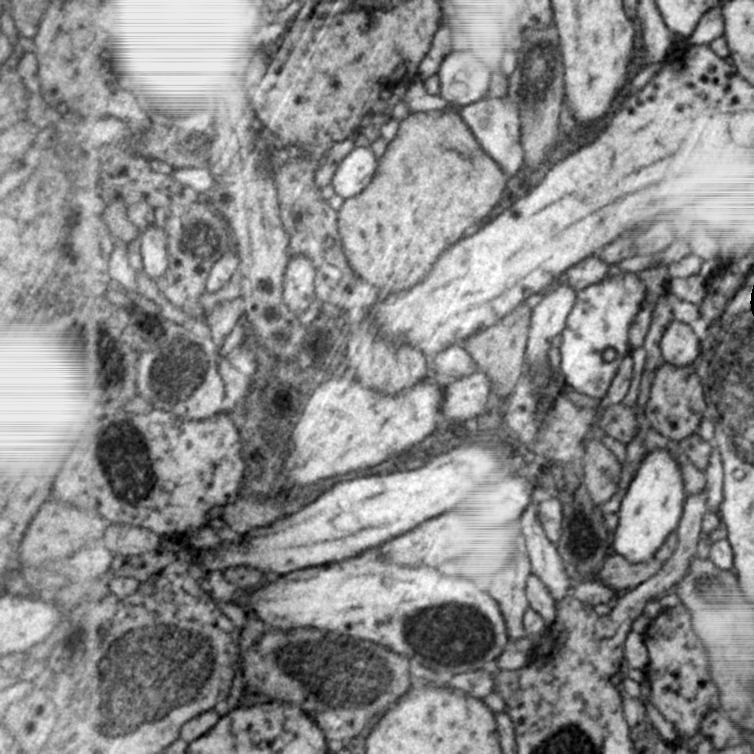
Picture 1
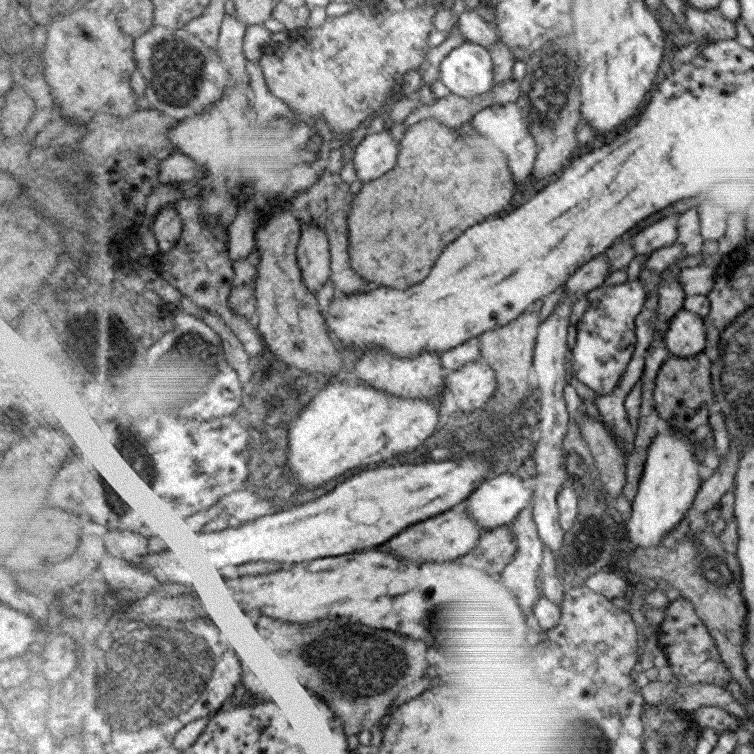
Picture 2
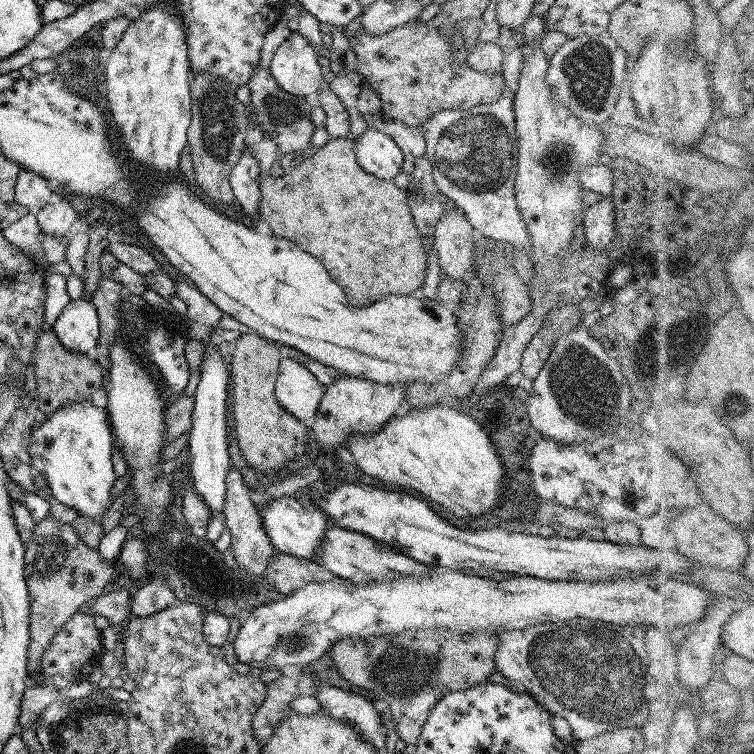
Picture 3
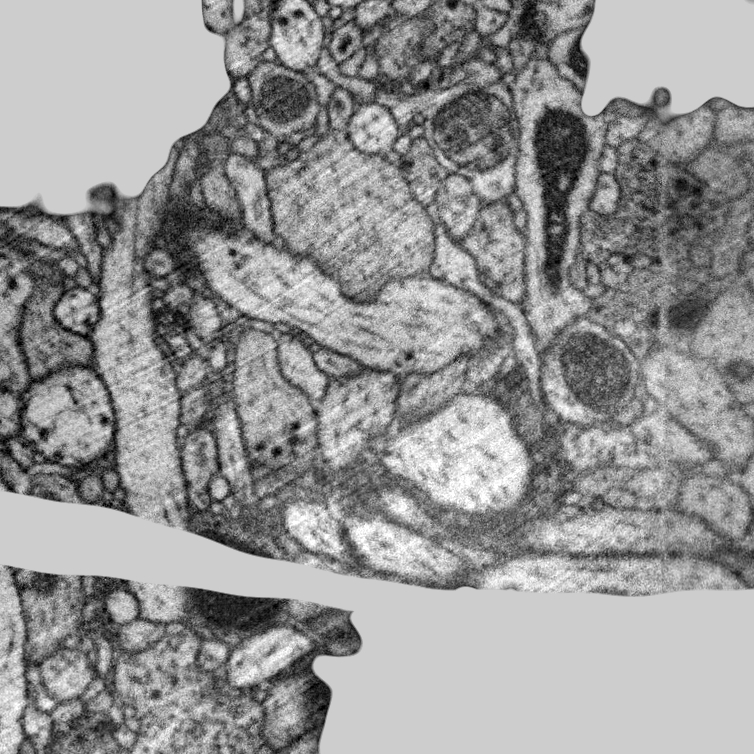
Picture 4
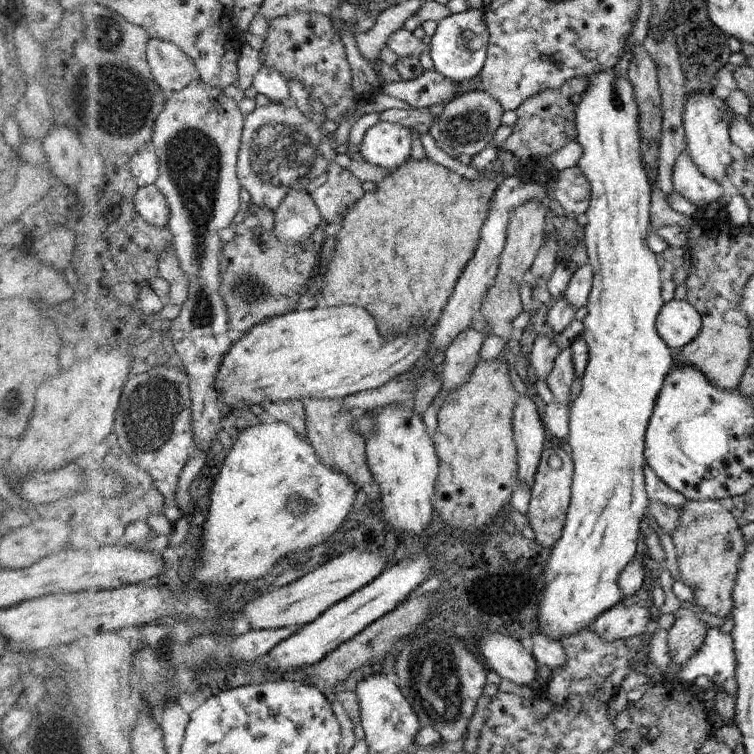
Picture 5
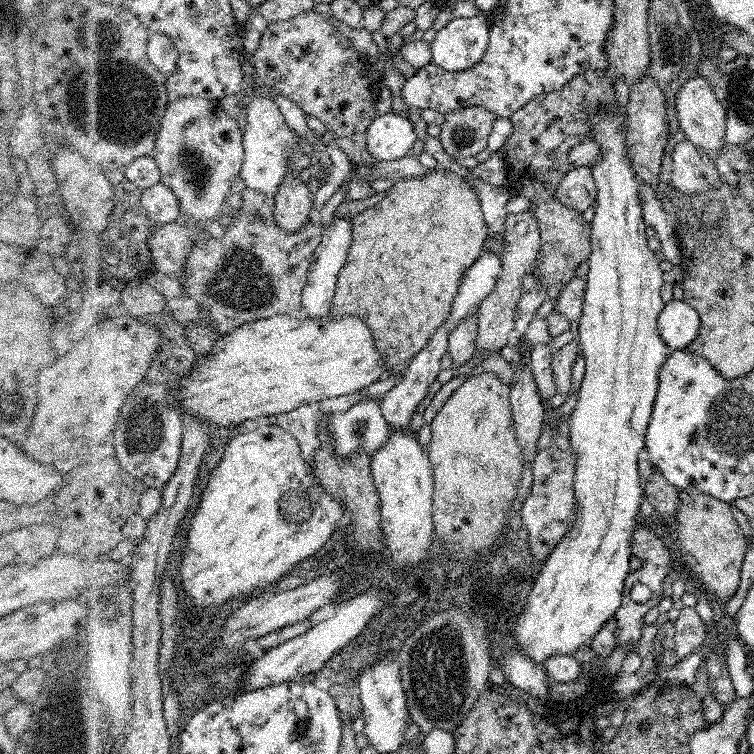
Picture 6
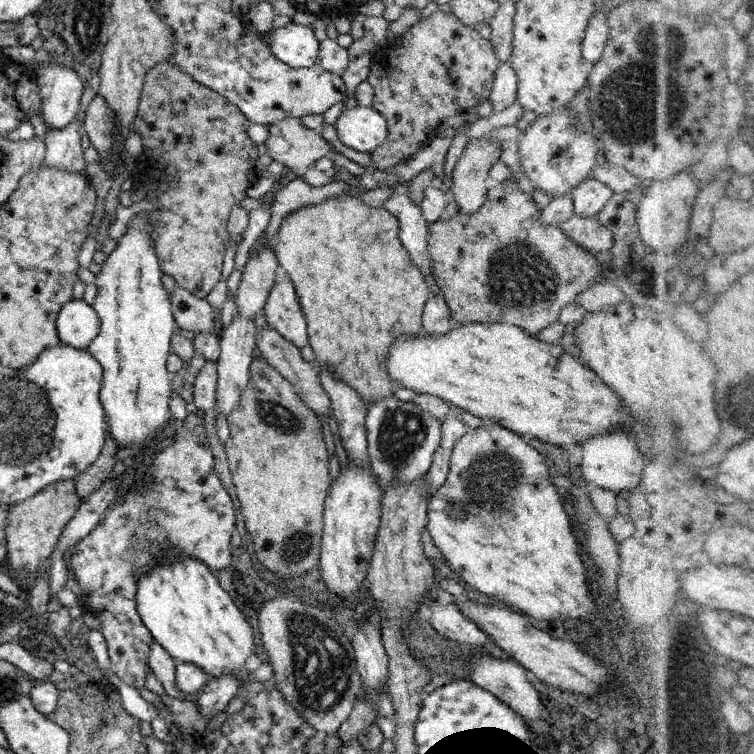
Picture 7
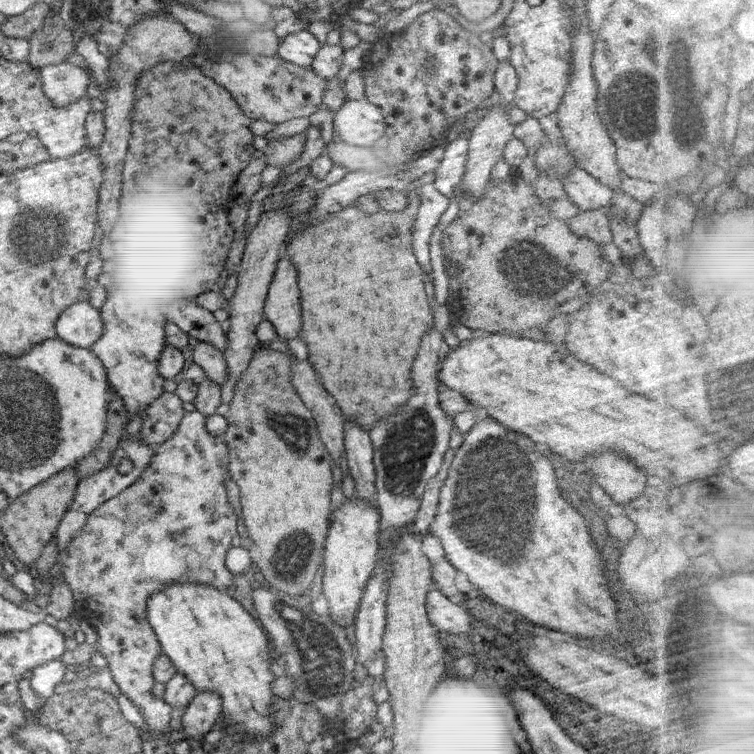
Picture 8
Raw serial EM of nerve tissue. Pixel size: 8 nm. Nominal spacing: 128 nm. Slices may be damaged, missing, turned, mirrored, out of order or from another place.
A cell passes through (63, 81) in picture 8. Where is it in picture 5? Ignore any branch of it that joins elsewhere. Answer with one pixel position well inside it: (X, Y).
(706, 120)

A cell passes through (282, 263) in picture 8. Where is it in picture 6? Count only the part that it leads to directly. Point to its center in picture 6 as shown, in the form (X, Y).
(461, 343)

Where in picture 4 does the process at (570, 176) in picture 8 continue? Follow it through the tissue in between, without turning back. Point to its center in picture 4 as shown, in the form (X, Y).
(603, 200)

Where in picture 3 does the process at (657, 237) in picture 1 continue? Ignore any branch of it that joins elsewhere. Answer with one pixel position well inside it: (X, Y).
(141, 262)

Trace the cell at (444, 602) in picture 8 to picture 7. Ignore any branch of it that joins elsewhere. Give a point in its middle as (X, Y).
(446, 621)

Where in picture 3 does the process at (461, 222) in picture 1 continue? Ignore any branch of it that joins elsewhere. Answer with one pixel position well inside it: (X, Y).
(359, 227)

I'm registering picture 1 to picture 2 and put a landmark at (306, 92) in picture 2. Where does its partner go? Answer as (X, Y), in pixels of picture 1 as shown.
(295, 101)

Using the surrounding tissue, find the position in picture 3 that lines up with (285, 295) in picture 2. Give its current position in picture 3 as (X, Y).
(479, 303)

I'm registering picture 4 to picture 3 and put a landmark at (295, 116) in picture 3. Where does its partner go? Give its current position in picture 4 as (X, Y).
(297, 97)

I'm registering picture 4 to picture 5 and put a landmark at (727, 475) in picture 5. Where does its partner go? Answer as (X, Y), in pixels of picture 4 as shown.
(29, 442)

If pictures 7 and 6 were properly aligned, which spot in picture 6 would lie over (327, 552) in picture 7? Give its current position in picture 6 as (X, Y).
(426, 552)

